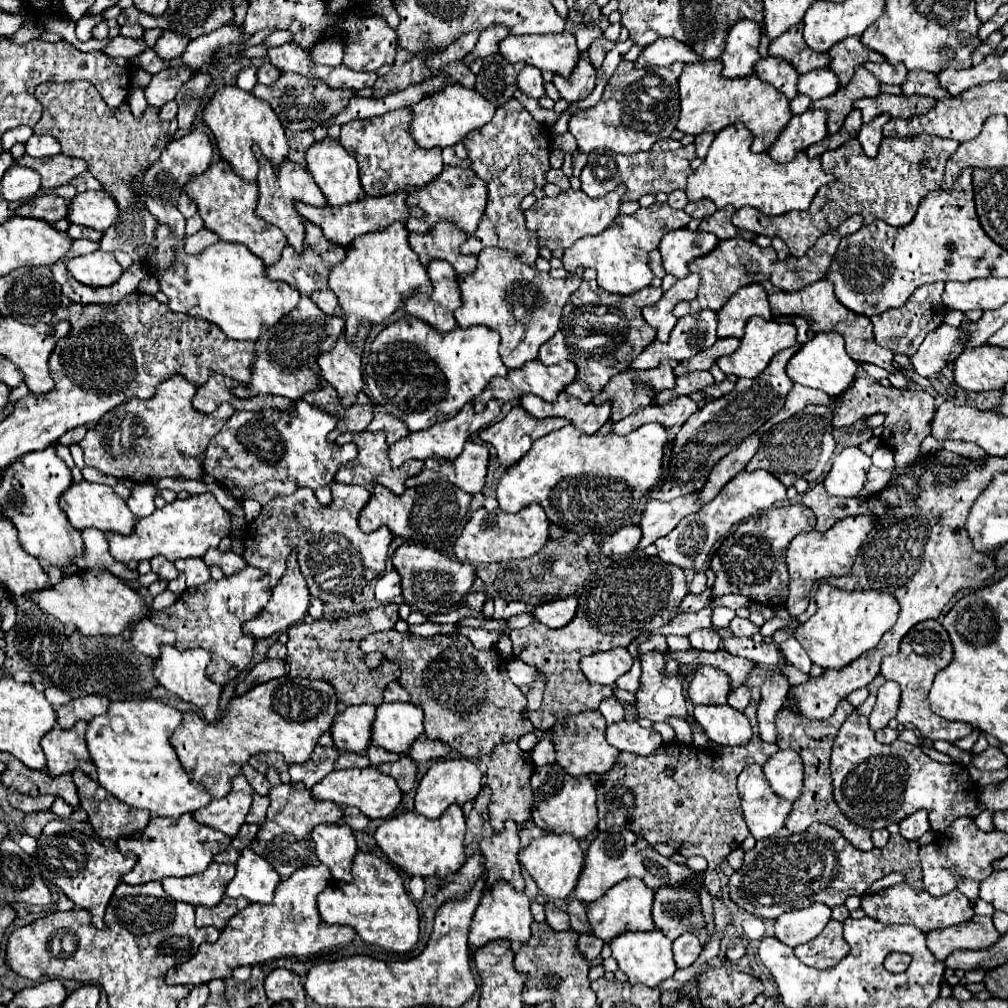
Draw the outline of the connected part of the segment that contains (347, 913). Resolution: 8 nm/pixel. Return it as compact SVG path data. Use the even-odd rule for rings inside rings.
M357 852L355 860L353 860L353 882L345 884L345 882L335 882L331 880L327 884L327 888L319 894L317 898L317 908L321 918L327 924L345 924L351 926L361 940L365 940L367 944L375 944L381 946L389 952L409 952L413 948L413 944L419 938L419 914L415 904L411 902L411 898L405 892L403 880L397 874L395 868L391 868L385 860L381 860L375 854L365 854L365 852Z

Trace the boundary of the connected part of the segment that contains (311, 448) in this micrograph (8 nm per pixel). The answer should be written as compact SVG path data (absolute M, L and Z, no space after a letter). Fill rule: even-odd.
M299 400L299 410L279 412L235 412L221 432L209 442L203 470L213 476L237 498L253 498L259 504L271 502L275 496L293 494L297 488L311 488L317 500L327 506L333 502L331 482L341 464L355 460L355 444L331 444L327 434L335 430L337 418L319 410L305 400Z

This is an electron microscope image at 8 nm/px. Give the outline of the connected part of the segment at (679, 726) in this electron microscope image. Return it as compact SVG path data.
M669 718L667 724L673 726L673 730L677 732L677 742L683 742L687 746L693 746L693 732L691 732L691 726L683 720L677 720L677 718Z

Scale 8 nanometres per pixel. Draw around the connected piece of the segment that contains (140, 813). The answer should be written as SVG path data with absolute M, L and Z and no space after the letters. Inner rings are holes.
M75 770L75 772L73 772L73 782L77 784L77 790L79 790L81 808L87 812L93 830L95 830L103 840L117 842L117 840L123 838L123 836L131 836L131 834L135 834L135 832L141 832L141 830L147 826L147 822L151 820L151 812L147 812L147 810L137 810L137 808L131 808L131 806L119 802L113 794L109 794L103 786L99 786L99 782L87 778L87 774L83 774L81 770Z

